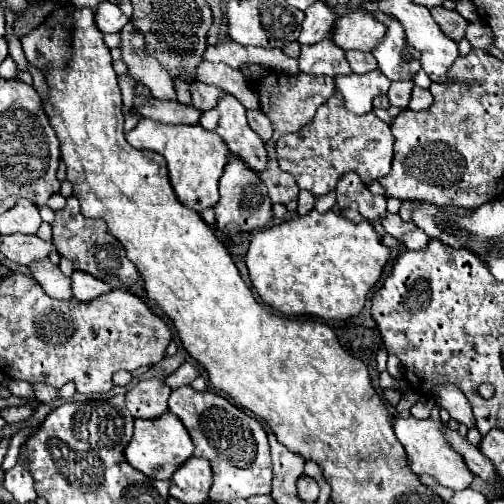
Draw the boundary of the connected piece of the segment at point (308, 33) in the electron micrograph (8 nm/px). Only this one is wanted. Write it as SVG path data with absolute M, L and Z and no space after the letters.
M316 1L308 7L306 19L302 23L302 33L298 37L300 45L314 45L324 39L324 35L330 31L330 25L334 21L334 9L326 3Z

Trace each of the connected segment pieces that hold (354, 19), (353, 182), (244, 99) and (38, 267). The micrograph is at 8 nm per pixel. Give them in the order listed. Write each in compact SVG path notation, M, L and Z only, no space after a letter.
M352 11L338 19L332 37L334 43L344 51L348 49L372 51L382 41L384 31L386 27L380 21L376 21L370 13Z
M346 173L338 181L338 207L352 223L360 223L362 219L374 223L386 215L386 199L382 195L372 195L356 173Z
M202 61L198 65L196 79L202 81L202 83L210 83L210 85L224 89L226 93L234 95L246 109L258 107L258 93L254 91L252 83L244 77L244 73L238 71L238 69L232 69L224 63Z
M48 257L42 259L42 263L30 263L30 273L32 277L40 283L40 287L56 299L70 299L72 291L70 291L70 277L62 275L62 271L58 269L58 265L54 265Z

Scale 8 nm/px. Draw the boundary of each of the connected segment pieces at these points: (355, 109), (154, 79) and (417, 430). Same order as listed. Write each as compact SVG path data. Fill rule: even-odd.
M374 69L370 73L364 75L338 75L334 77L334 89L340 91L344 95L344 105L346 109L350 109L356 115L364 115L368 111L372 111L372 99L378 95L386 95L388 87L390 87L390 79Z
M126 23L126 27L120 31L120 37L122 61L126 63L128 73L146 85L158 99L177 101L174 81L170 81L170 77L160 71L160 63L156 59L150 59L150 55L146 55L144 35L132 23Z
M434 405L432 413L428 419L420 421L420 419L414 419L414 417L408 417L408 419L402 419L398 417L394 421L394 431L396 431L396 437L398 441L402 443L402 447L406 449L406 455L408 455L408 465L412 467L412 471L416 475L432 475L438 483L442 483L444 487L452 489L452 491L458 491L458 489L466 489L470 487L474 475L468 471L462 455L458 455L448 439L444 439L444 433L442 433L442 421L440 421L440 405Z

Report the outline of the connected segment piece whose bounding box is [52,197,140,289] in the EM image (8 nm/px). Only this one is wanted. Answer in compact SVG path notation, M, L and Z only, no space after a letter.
M68 197L66 205L56 211L56 219L52 221L52 241L56 251L70 259L78 271L90 273L106 281L112 289L130 289L134 283L140 281L136 265L126 257L126 251L118 239L108 235L106 223L102 219L88 219L80 213L80 203L76 197Z

